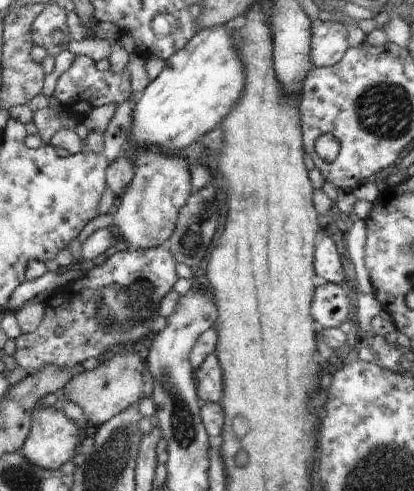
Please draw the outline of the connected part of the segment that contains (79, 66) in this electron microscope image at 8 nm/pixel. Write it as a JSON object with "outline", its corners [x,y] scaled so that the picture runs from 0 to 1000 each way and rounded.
{"outline":[[[205,108],[188,110],[179,130],[138,163],[128,196],[143,204],[150,222],[174,230],[188,244],[200,244],[213,232],[254,212],[280,212],[309,204],[324,191],[316,177],[312,147],[300,138],[292,145],[271,145],[266,138],[254,145],[232,141],[229,122]]]}

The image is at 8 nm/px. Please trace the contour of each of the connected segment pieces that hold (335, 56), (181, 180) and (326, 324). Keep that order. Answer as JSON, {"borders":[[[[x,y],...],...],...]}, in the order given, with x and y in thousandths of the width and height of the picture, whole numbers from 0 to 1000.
{"borders":[[[[758,39],[751,43],[749,118],[763,136],[807,134],[841,102],[836,55],[816,43]]],[[[343,303],[331,310],[324,358],[287,399],[273,426],[273,452],[285,460],[290,483],[333,507],[386,503],[420,473],[432,428],[449,415],[464,383],[454,330],[430,314],[382,303]]],[[[792,572],[758,589],[751,640],[766,666],[816,670],[824,660],[841,656],[850,617],[833,595],[829,580]]]]}

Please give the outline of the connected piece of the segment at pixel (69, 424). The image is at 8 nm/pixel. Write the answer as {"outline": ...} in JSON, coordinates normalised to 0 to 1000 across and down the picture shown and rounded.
{"outline":[[[99,811],[87,817],[75,839],[75,870],[48,919],[75,943],[135,957],[181,929],[179,912],[193,900],[193,870],[150,833],[106,825]]]}

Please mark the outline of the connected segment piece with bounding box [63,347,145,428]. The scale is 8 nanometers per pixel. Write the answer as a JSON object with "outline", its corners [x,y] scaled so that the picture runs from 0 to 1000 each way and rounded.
{"outline":[[[309,707],[285,709],[232,749],[205,752],[171,770],[152,790],[155,809],[188,823],[220,872],[232,872],[348,809],[348,749],[348,731],[333,719]]]}

